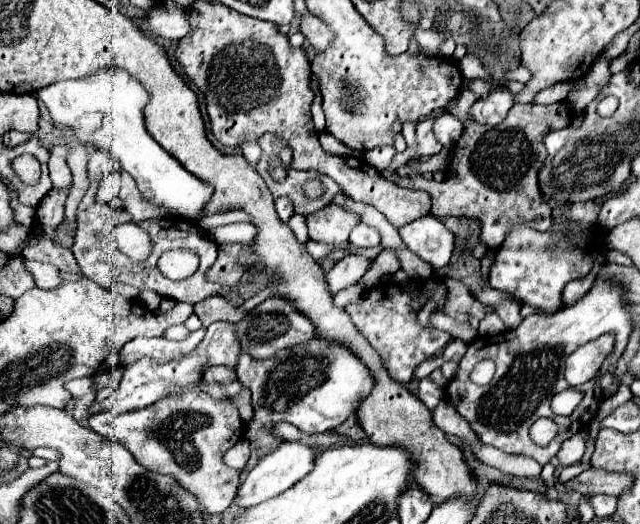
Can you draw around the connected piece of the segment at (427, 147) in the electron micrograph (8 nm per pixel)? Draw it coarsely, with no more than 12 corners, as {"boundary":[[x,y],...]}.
{"boundary":[[434,117],[416,125],[416,147],[396,153],[390,171],[410,159],[432,157],[442,151],[434,139]]}

